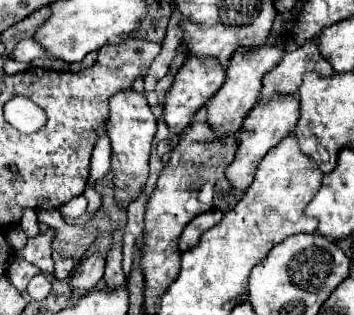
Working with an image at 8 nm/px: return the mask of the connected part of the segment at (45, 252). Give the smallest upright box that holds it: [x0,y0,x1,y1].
[17,229,53,271]

